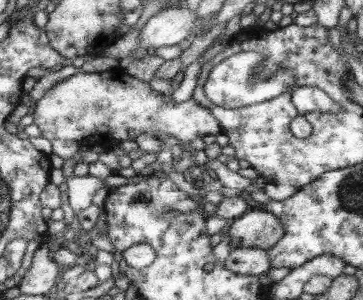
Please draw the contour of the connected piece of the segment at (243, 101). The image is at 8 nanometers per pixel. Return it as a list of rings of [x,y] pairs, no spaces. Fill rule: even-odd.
[[[240,52],[214,66],[203,87],[208,99],[212,103],[216,103],[216,105],[222,105],[228,109],[238,109],[248,105],[269,102],[270,99],[274,99],[282,95],[282,93],[288,92],[290,88],[293,88],[296,77],[294,77],[294,71],[292,69],[278,69],[276,74],[270,79],[250,83],[252,77],[254,77],[253,71],[255,67],[262,60],[264,60],[262,53]]]

